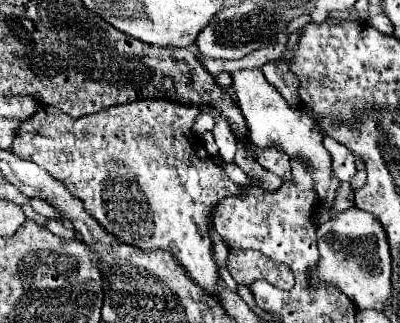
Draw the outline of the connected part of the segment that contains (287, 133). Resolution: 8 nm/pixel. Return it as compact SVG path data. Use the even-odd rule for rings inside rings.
M239 69L231 73L231 79L231 89L235 91L237 103L245 115L251 143L259 149L277 147L291 159L299 157L301 161L305 161L305 165L309 165L313 173L313 189L317 189L317 197L321 197L321 209L331 209L341 181L333 175L331 155L323 145L323 133L317 121L313 117L307 117L303 111L289 107L281 93L265 79L261 69Z

